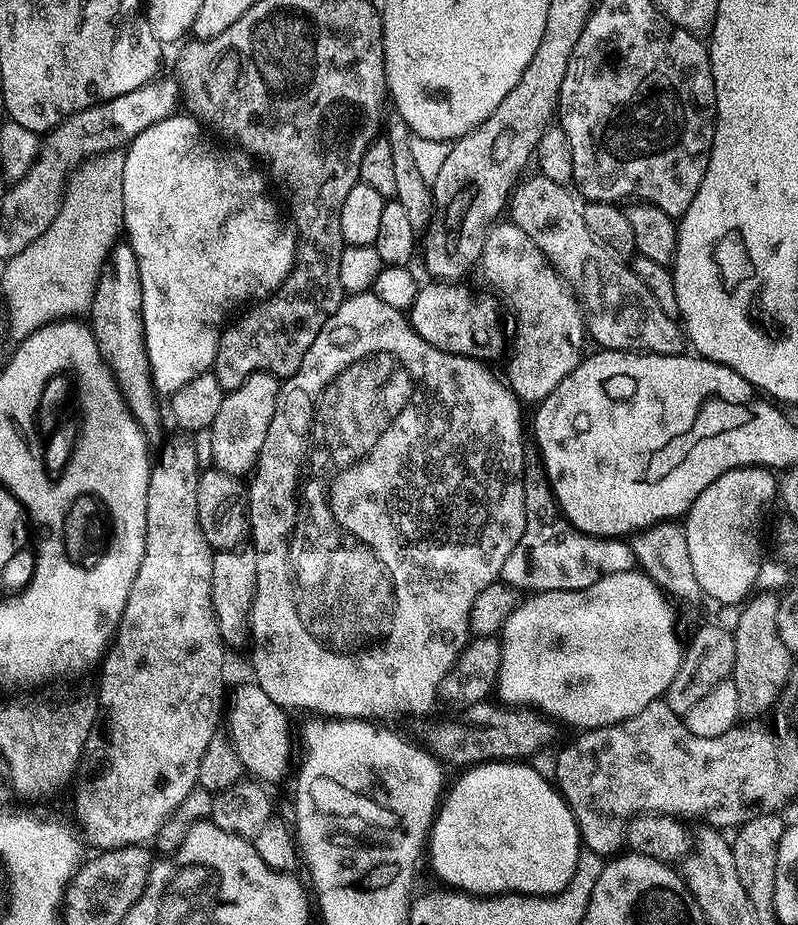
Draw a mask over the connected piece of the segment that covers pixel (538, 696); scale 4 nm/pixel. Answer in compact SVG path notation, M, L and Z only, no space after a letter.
M639 570L610 574L594 586L586 590L558 590L557 592L537 592L529 597L530 602L524 603L513 613L502 633L503 662L500 664L500 679L498 681L498 696L508 706L535 706L545 716L559 722L569 724L575 730L590 728L605 728L611 724L622 722L638 710L646 710L650 702L661 699L667 693L670 682L674 682L674 674L678 674L680 657L682 655L682 640L676 637L676 622L672 618L669 597L655 584L650 577Z

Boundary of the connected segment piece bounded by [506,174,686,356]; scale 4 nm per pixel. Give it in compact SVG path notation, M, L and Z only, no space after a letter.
M539 174L527 176L512 189L506 205L507 215L512 215L509 216L511 223L526 230L534 246L542 250L553 268L576 293L576 299L579 300L586 317L587 335L591 339L593 336L600 343L597 345L609 352L646 352L653 356L681 355L686 348L686 332L681 321L664 313L662 306L654 302L654 294L650 294L646 286L642 286L642 282L632 273L631 267L615 252L611 252L601 240L592 237L584 221L581 201L563 184L550 182L550 178Z

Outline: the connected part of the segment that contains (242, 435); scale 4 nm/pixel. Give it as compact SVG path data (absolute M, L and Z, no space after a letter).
M255 372L233 392L225 395L210 429L212 435L211 463L231 476L247 477L255 469L262 442L266 442L266 430L270 430L270 418L278 402L281 381L269 372Z

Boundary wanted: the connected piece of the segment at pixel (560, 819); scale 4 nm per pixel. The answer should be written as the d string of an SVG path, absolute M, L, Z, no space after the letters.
M493 762L490 764L478 764L467 770L461 771L456 780L456 785L447 789L442 803L437 811L436 819L432 821L430 843L426 848L426 860L432 863L432 872L441 880L441 885L455 890L460 894L467 894L475 898L501 898L509 894L517 896L557 896L571 879L580 862L582 841L580 839L580 827L570 810L570 806L560 795L560 789L551 779L544 780L544 776L536 768L531 768L528 762Z

